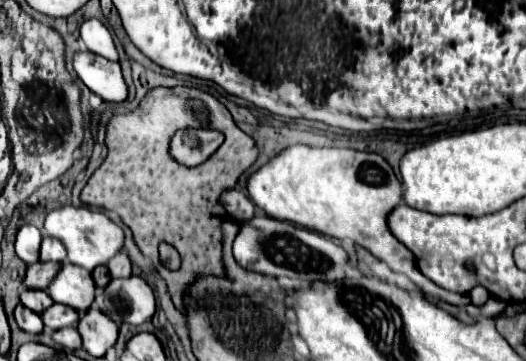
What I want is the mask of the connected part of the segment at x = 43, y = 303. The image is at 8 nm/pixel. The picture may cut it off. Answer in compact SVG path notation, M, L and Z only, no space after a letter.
M22 291L20 299L22 299L22 305L24 305L24 307L32 309L32 311L38 313L38 315L54 303L46 291Z

